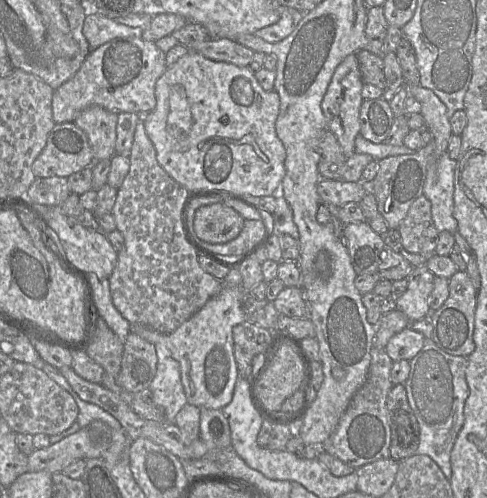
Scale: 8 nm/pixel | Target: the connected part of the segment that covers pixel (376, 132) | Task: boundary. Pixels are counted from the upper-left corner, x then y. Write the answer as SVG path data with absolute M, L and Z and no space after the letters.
M383 98L363 100L360 107L360 135L375 144L381 144L389 135L394 122L389 103Z

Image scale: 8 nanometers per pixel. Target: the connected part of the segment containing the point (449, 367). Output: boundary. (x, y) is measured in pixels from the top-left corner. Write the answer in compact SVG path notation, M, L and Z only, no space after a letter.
M426 338L422 349L409 361L410 372L404 383L407 398L420 428L417 454L429 456L450 481L450 455L464 423L464 405L469 396L465 378L468 358L442 351L431 338Z

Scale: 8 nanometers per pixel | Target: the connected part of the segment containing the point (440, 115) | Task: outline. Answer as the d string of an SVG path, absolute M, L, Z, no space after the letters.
M421 86L410 88L409 95L421 104L420 114L425 119L428 130L432 133L434 161L438 162L439 158L448 150L452 135L447 107L431 90Z

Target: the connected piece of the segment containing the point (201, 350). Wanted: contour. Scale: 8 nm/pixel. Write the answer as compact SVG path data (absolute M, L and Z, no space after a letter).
M223 284L222 290L217 295L170 334L160 333L142 325L131 325L130 332L134 332L154 345L162 343L170 350L172 357L179 362L181 382L189 404L199 408L222 409L231 402L236 380L239 376L234 357L232 329L245 321L242 309L245 293L247 292L243 290L242 286L224 286Z

